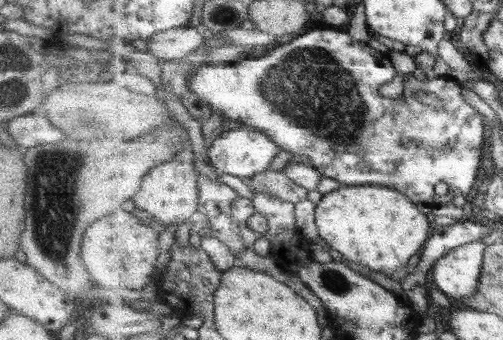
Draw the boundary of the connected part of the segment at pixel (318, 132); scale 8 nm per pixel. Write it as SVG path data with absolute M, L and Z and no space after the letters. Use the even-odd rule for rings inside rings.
M333 28L314 29L306 34L289 40L283 40L278 45L272 47L270 52L265 50L256 55L249 55L242 58L238 62L211 62L205 61L200 68L194 70L194 74L190 76L190 90L196 91L204 101L208 101L216 111L224 113L228 120L240 121L242 126L256 127L260 131L264 131L282 147L282 150L290 151L293 155L299 154L308 156L313 165L324 176L335 178L342 185L362 186L362 185L382 185L390 186L390 188L398 188L402 192L406 192L416 204L418 202L426 202L428 206L441 206L455 202L458 195L468 196L478 180L478 172L482 166L482 154L484 154L484 144L486 144L486 123L487 118L474 105L468 102L462 85L449 76L436 77L432 81L418 80L414 73L404 76L406 81L406 95L402 98L386 98L382 96L382 86L392 82L400 73L396 70L396 66L392 64L387 53L380 52L376 48L372 48L369 43L356 40L348 31L341 31ZM418 92L430 92L430 94L438 94L444 100L444 107L432 107L418 99ZM440 183L446 183L449 186L449 192L444 195L438 195L436 186Z

